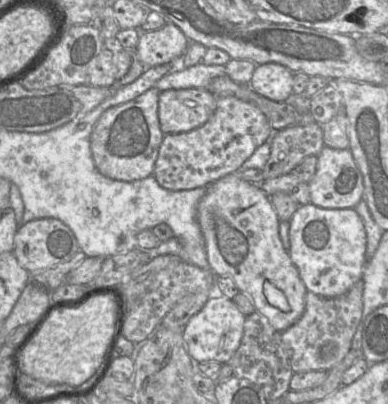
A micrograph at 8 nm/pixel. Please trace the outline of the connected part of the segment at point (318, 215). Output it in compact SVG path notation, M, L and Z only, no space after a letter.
M312 203L299 206L290 220L289 238L289 255L309 292L334 298L362 280L367 263L367 234L354 208L328 209Z

